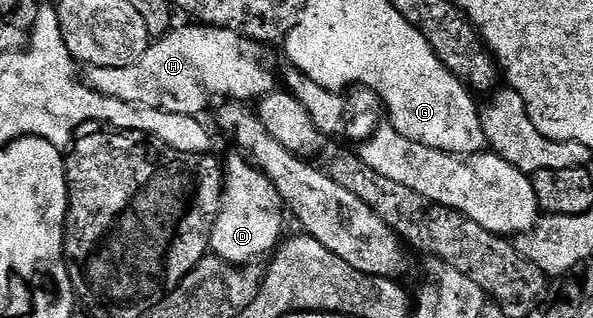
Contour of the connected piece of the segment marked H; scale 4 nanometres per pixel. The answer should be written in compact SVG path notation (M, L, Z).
M189 24L183 29L171 28L128 67L87 68L84 73L86 84L112 99L124 99L124 103L189 117L202 115L210 105L210 97L250 103L275 92L274 77L262 66L258 58L259 46L255 42L231 29Z

